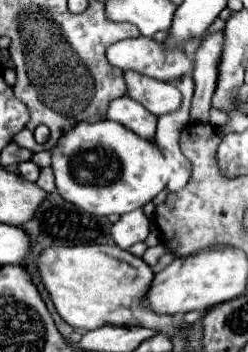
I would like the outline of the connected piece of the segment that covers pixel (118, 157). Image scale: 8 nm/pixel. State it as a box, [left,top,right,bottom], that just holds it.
[51,121,171,215]

